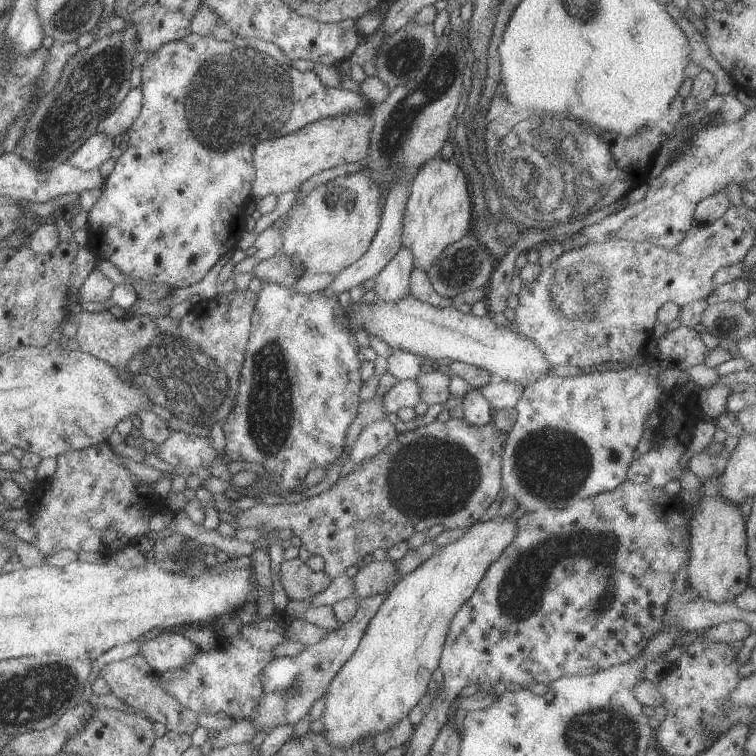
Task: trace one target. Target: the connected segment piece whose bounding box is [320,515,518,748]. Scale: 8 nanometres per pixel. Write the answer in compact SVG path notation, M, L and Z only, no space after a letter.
M498 515L488 522L477 521L466 529L464 536L459 537L456 542L440 547L430 560L426 560L416 570L397 581L388 598L370 620L356 652L340 668L330 684L320 718L324 728L320 732L324 734L328 744L346 748L354 742L366 740L368 736L376 737L408 716L412 708L428 694L428 685L432 674L439 668L450 624L456 612L474 595L488 568L497 562L502 552L512 544L517 531L516 521L509 516Z

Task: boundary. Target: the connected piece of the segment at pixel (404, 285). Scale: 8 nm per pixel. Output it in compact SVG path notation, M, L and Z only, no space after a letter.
M403 246L386 267L373 277L377 299L398 302L410 295L410 274L413 268L412 252Z

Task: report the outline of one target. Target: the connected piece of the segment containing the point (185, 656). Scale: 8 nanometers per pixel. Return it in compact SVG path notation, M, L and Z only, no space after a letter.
M175 630L156 632L141 641L139 654L158 675L184 668L198 654L196 646Z

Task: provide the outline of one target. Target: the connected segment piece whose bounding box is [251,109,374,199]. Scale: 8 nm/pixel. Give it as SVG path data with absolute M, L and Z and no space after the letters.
M369 109L348 112L336 118L324 118L304 126L297 132L275 137L273 140L260 140L254 146L252 162L254 164L254 182L252 199L267 195L276 195L296 190L304 182L321 171L341 166L364 162L370 154L370 132L374 120Z

